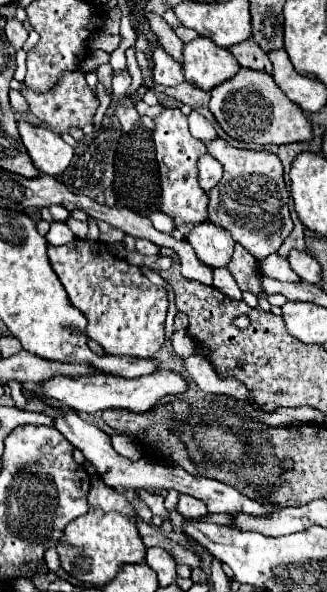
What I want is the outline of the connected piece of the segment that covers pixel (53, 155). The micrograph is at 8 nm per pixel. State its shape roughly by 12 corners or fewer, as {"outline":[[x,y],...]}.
{"outline":[[18,123],[42,175],[68,169],[74,149],[48,127]]}

